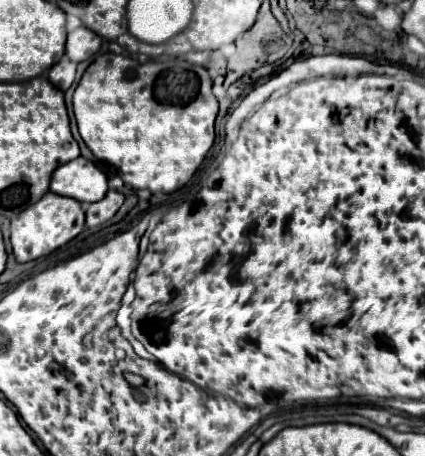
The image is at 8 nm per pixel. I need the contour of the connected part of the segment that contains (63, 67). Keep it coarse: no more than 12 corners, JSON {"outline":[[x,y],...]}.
{"outline":[[60,61],[46,73],[54,87],[66,91],[74,83],[76,63]]}

